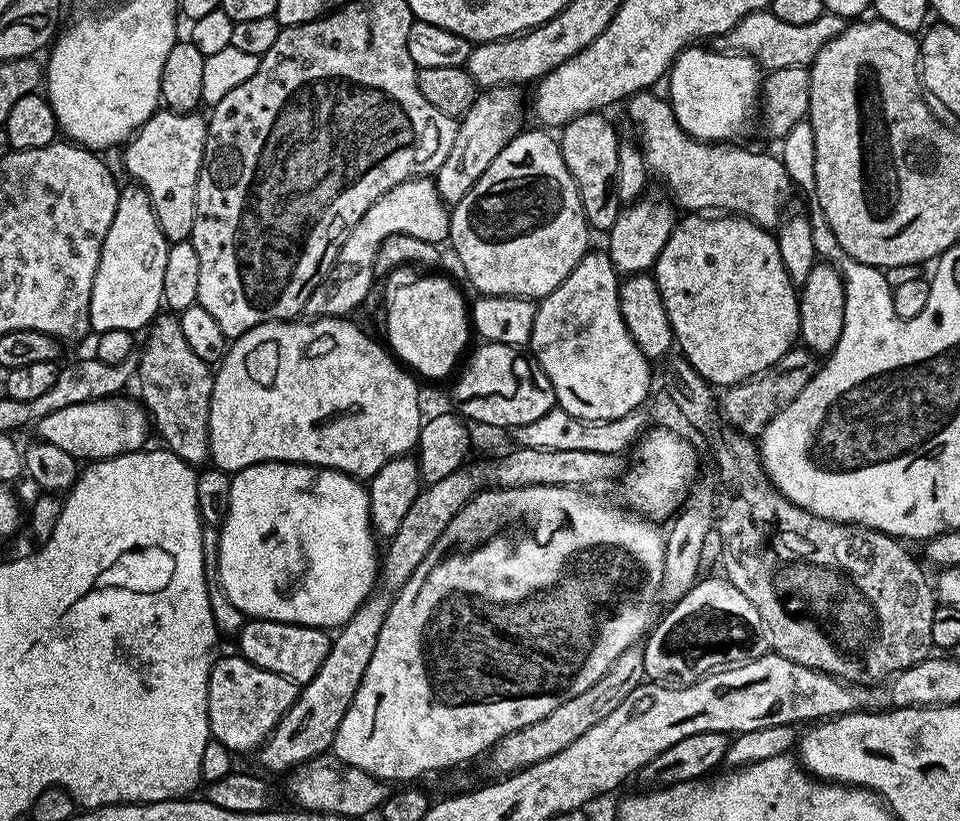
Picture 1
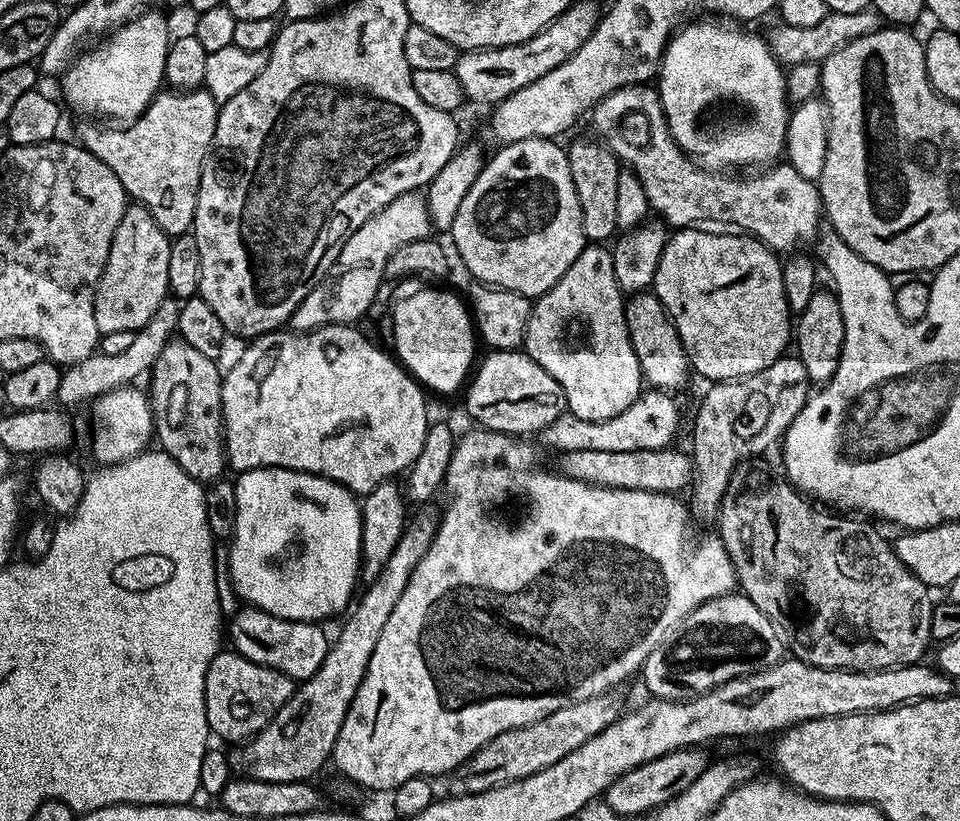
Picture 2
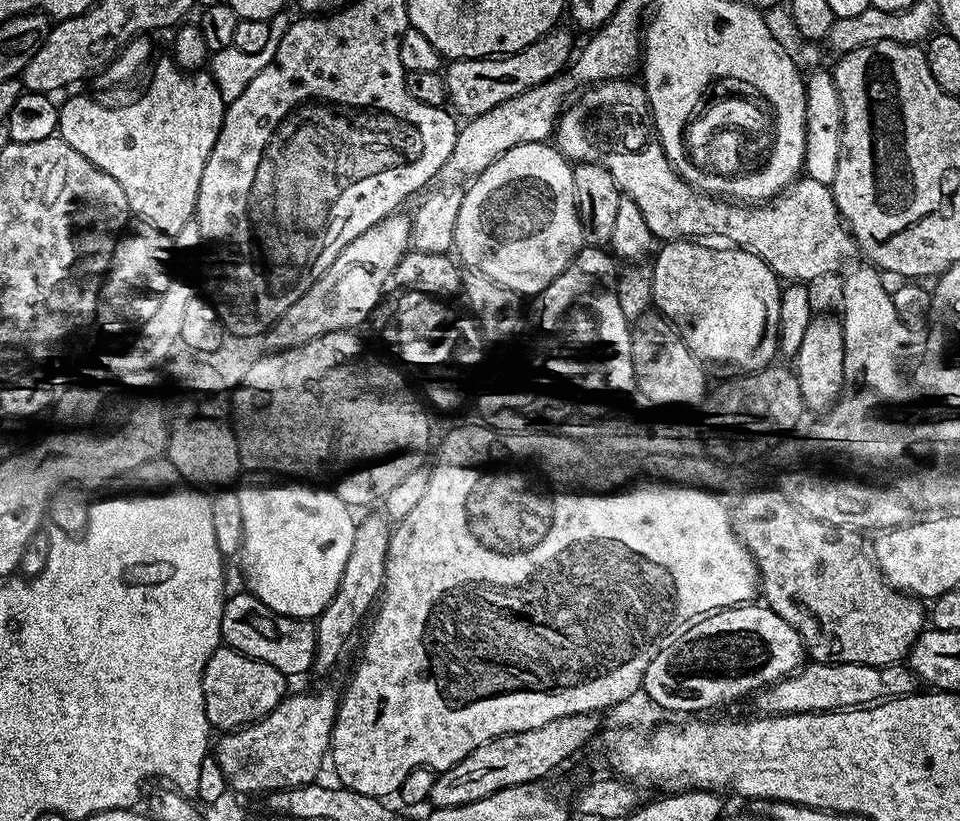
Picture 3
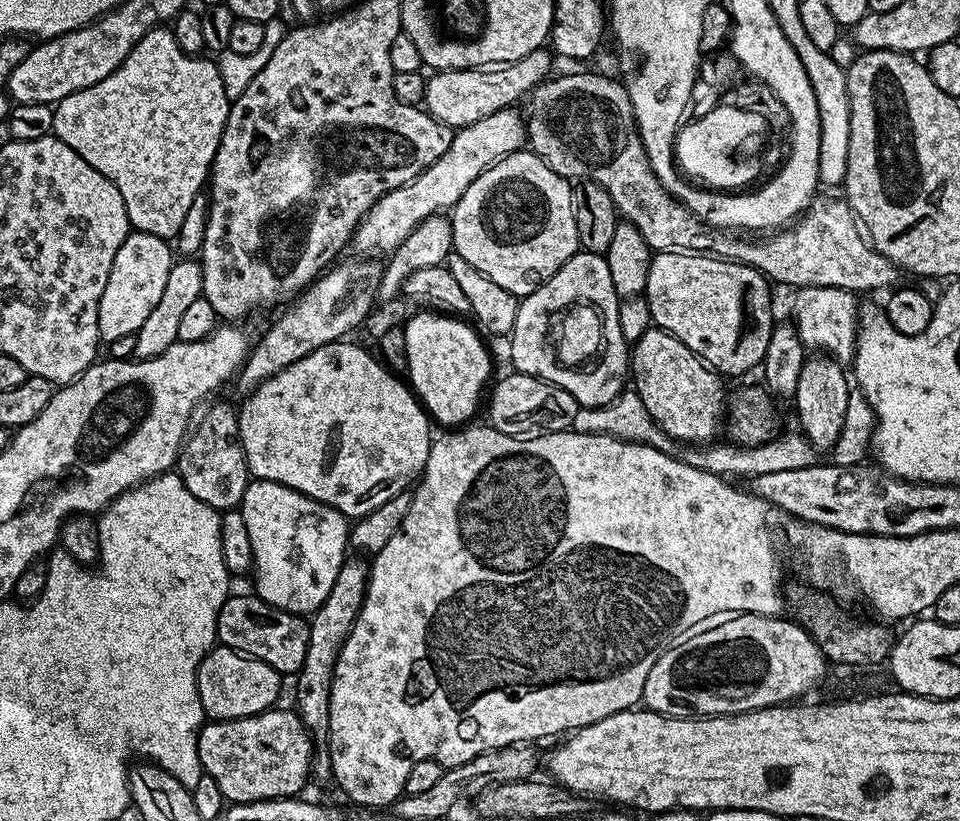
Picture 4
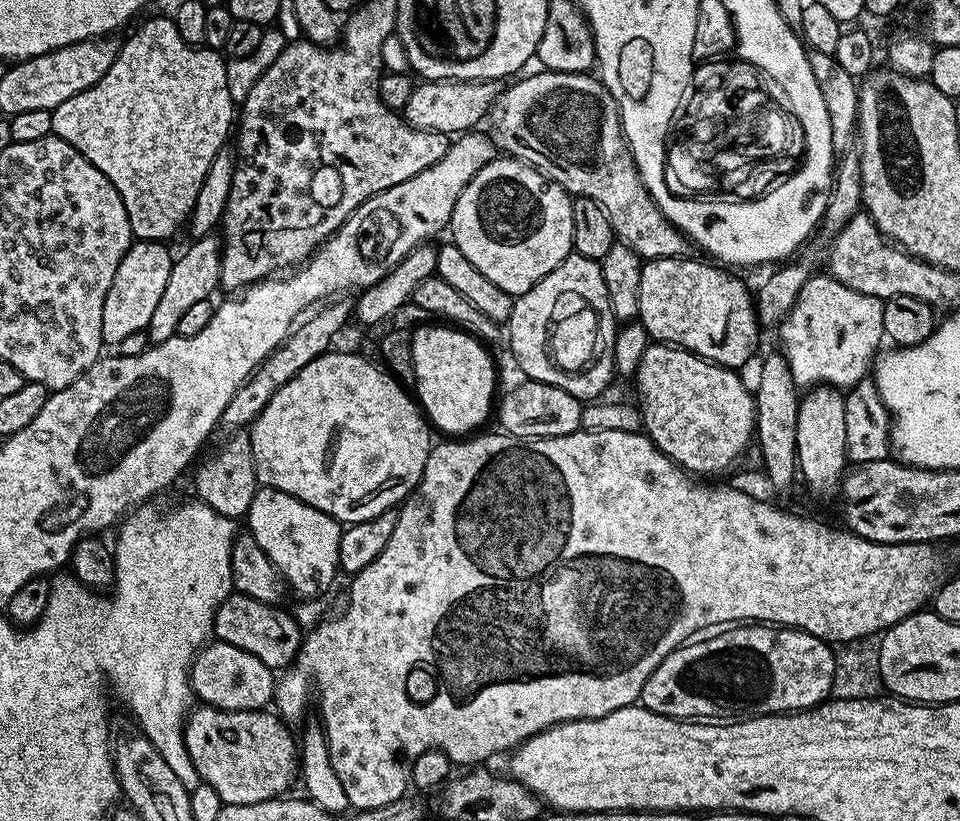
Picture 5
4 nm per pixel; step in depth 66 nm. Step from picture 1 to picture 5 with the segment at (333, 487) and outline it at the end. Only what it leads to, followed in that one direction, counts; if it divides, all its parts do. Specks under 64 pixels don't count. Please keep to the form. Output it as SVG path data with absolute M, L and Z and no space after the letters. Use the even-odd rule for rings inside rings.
M261 487L254 494L254 500L250 502L250 510L246 517L247 531L262 546L266 558L274 564L277 572L284 577L285 585L292 588L300 596L320 596L332 584L332 579L338 576L340 563L338 562L338 542L342 525L332 516L326 515L322 510L314 510L306 502L294 498L285 492L279 492L276 488Z

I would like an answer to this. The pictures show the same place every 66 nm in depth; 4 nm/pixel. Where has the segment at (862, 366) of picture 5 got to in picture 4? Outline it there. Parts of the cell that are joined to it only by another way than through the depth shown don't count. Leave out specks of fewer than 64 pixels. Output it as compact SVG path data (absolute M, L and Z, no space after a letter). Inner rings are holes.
M810 286L795 293L796 301L792 304L791 315L800 341L808 350L826 350L827 355L848 362L856 355L856 334L858 331L857 293L847 292L830 286Z

